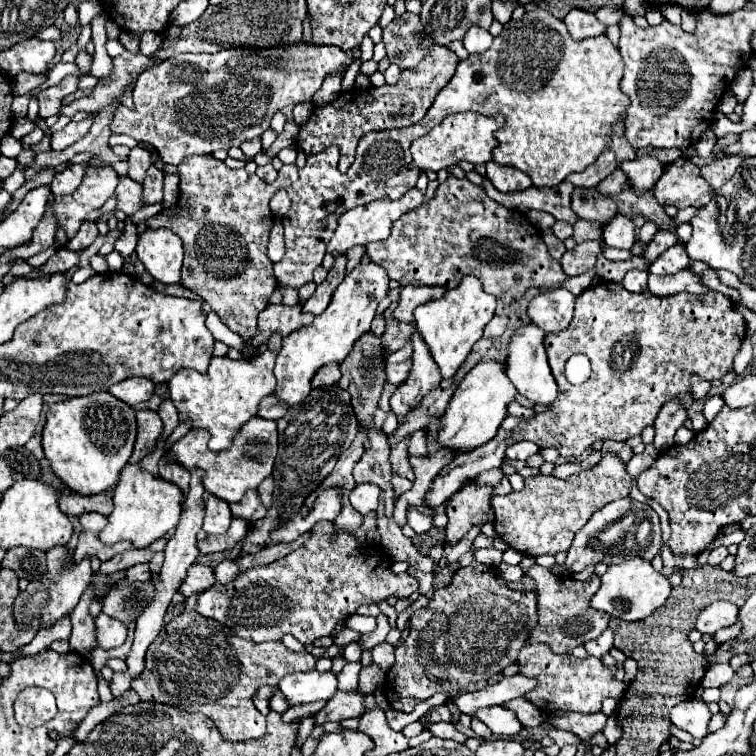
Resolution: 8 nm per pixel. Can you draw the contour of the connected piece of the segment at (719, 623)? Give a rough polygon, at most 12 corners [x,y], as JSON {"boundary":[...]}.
{"boundary":[[715,601],[701,611],[695,629],[713,635],[737,621],[737,607]]}

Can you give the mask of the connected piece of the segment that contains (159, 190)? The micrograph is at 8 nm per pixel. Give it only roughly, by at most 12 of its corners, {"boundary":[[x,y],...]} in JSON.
{"boundary":[[155,165],[143,179],[143,203],[159,203],[163,177]]}

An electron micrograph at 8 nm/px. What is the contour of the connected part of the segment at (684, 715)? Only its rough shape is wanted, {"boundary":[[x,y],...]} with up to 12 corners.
{"boundary":[[699,697],[675,705],[669,719],[675,727],[701,739],[711,719]]}

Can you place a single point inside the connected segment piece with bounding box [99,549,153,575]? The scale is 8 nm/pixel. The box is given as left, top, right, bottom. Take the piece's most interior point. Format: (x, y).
(132, 557)

